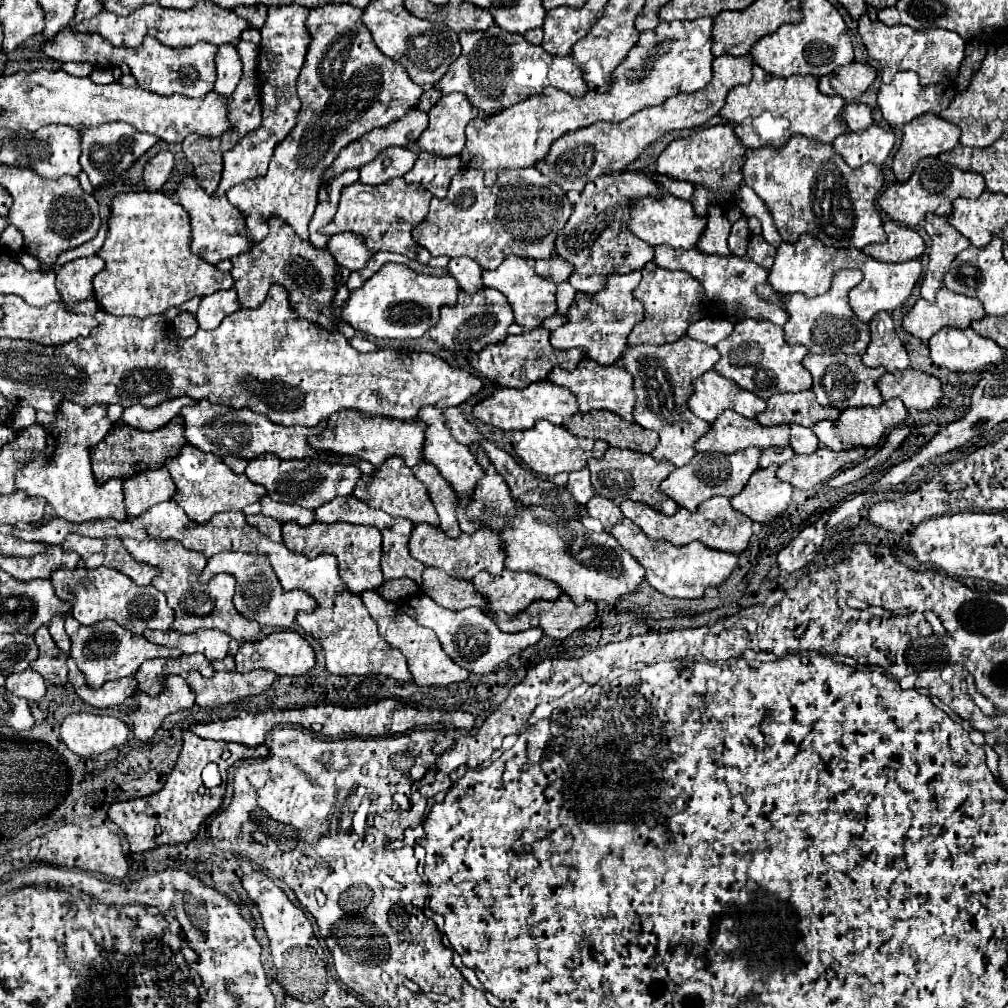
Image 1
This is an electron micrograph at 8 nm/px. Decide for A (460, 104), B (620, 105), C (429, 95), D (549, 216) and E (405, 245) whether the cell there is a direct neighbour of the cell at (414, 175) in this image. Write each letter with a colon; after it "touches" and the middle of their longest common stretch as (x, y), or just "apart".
A: touches (437, 155)
B: touches (460, 161)
C: apart
D: touches (448, 186)
E: touches (419, 184)

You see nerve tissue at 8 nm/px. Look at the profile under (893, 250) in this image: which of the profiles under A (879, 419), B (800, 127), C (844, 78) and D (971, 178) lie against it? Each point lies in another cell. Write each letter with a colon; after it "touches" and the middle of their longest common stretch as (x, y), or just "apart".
A: apart
B: apart
C: apart
D: touches (903, 224)

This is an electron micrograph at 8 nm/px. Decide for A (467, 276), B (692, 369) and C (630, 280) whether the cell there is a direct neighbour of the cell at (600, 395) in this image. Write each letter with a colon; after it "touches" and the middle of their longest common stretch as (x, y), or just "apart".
A: apart
B: touches (632, 388)
C: touches (598, 362)

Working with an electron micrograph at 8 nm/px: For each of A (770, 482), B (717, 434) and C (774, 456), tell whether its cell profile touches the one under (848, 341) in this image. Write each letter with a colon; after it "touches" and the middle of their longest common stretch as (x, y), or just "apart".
A: apart
B: apart
C: apart

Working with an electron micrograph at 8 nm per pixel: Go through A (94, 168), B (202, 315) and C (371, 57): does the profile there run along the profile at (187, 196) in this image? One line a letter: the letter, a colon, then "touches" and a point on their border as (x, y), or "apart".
A: apart
B: apart
C: touches (243, 216)

